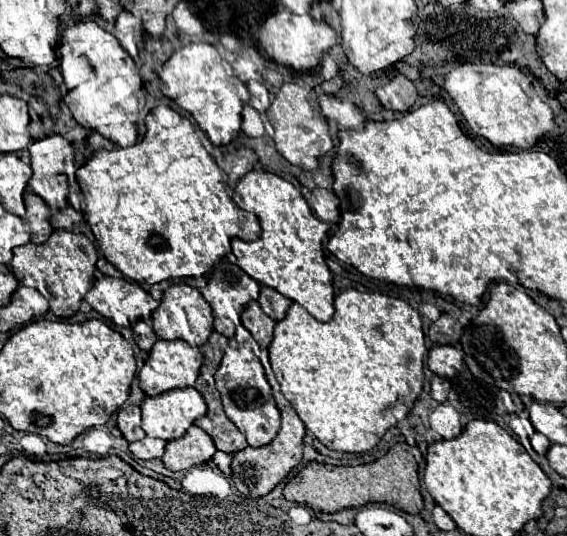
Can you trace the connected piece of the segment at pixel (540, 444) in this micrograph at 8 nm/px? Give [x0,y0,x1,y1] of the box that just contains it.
[530,433,550,454]

